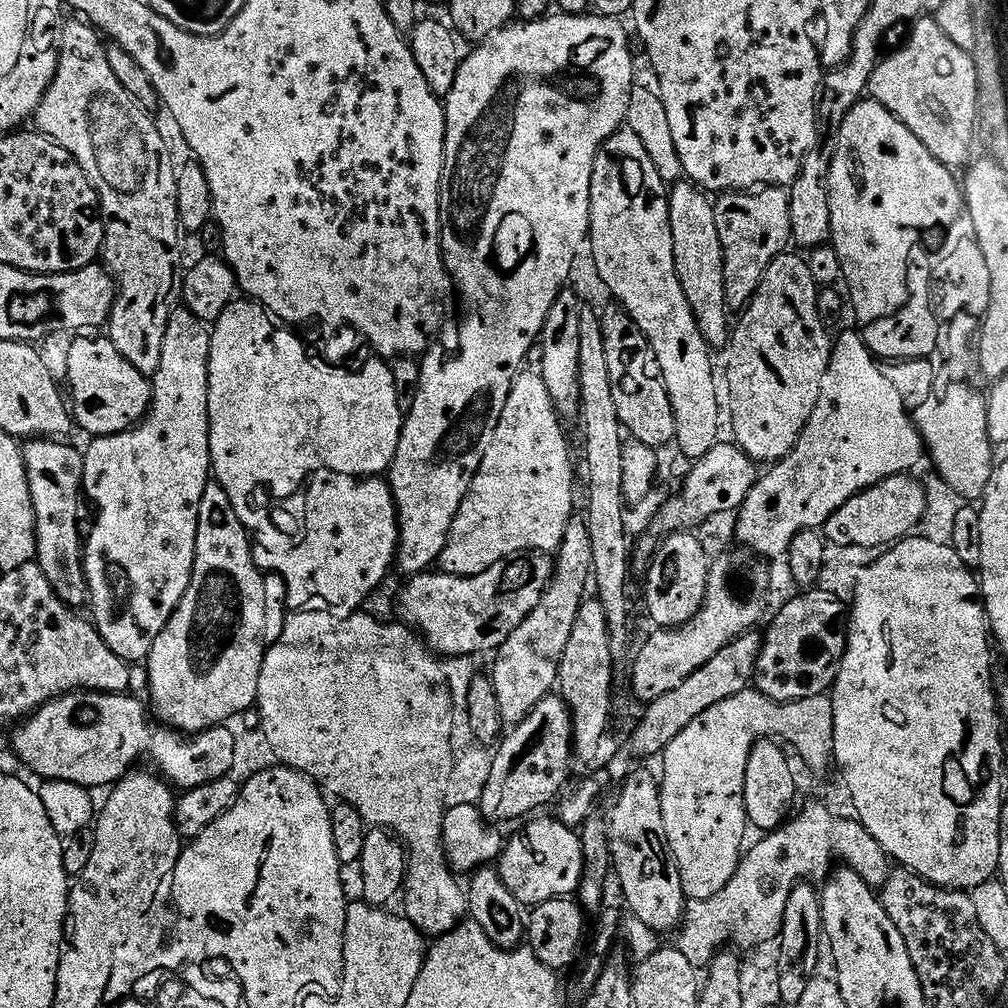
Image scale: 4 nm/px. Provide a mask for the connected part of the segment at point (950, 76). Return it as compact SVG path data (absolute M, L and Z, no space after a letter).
M921 18L915 21L913 28L916 29L913 30L908 45L885 60L883 57L872 69L871 99L877 100L883 108L893 112L897 120L902 121L938 158L938 162L953 170L959 170L960 167L963 169L973 159L972 147L976 144L976 138L978 139L980 86L973 53L954 46L954 42L946 38L940 23L934 18Z

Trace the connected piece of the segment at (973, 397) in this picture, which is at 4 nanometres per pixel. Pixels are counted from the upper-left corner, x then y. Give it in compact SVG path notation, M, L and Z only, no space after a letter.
M967 383L941 389L937 396L940 396L937 400L926 404L927 418L920 418L918 422L927 455L936 463L941 478L949 484L945 485L959 497L983 497L994 480L994 445L987 428L988 400Z

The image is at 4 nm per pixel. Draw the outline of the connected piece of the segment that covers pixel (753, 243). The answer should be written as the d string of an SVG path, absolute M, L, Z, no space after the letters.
M768 186L763 190L736 190L721 195L715 201L715 206L720 241L724 247L728 303L744 306L759 292L766 270L789 247L793 239L792 198L783 187Z

